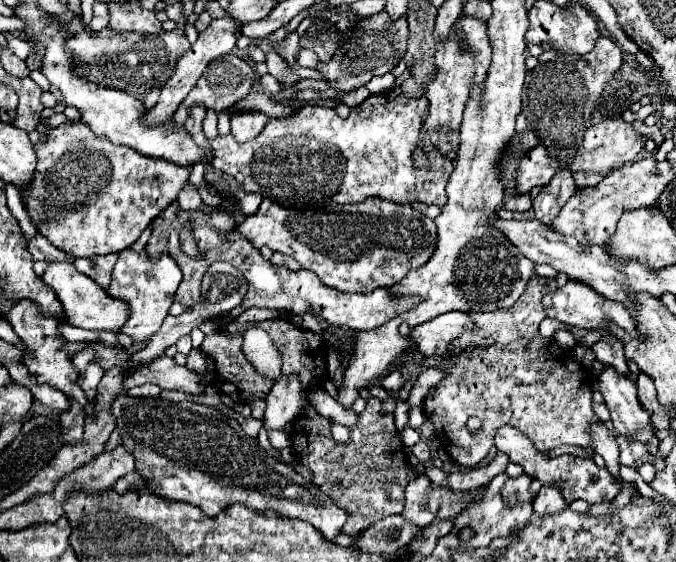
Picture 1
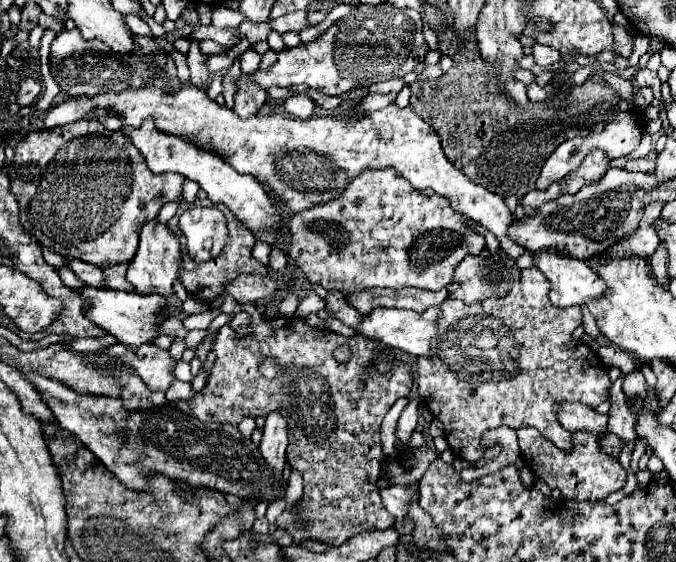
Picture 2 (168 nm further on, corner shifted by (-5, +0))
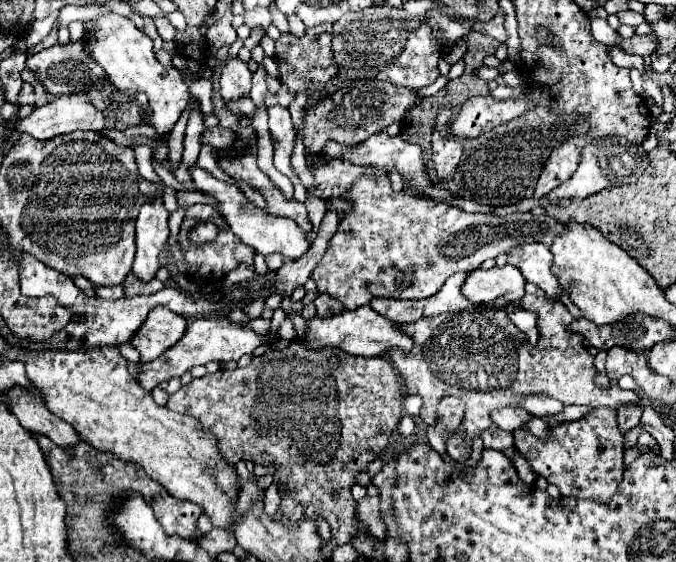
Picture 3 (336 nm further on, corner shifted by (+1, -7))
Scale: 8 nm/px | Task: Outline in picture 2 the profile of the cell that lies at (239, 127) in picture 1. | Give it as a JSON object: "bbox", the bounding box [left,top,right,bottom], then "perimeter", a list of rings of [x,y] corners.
{"bbox":[233,74,267,118],"perimeter":[[[245,74],[239,80],[239,92],[235,94],[233,112],[239,114],[241,118],[249,118],[259,112],[259,108],[265,104],[265,100],[267,100],[267,92],[259,84],[255,84],[249,74]]]}

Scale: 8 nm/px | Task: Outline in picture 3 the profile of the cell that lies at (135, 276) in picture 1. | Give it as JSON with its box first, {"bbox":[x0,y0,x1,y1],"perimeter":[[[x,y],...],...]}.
{"bbox":[133,199,169,283],"perimeter":[[[161,199],[147,201],[137,217],[137,253],[133,263],[133,275],[141,283],[149,283],[155,279],[157,271],[161,269],[159,253],[165,249],[169,239],[167,227],[169,211],[163,207]]]}

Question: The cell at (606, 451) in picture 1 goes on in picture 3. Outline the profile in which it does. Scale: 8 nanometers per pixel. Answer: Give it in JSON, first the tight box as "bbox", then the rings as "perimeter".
{"bbox":[519,397,563,417],"perimeter":[[[525,397],[519,401],[519,405],[537,417],[549,417],[563,411],[563,403],[549,397]]]}

